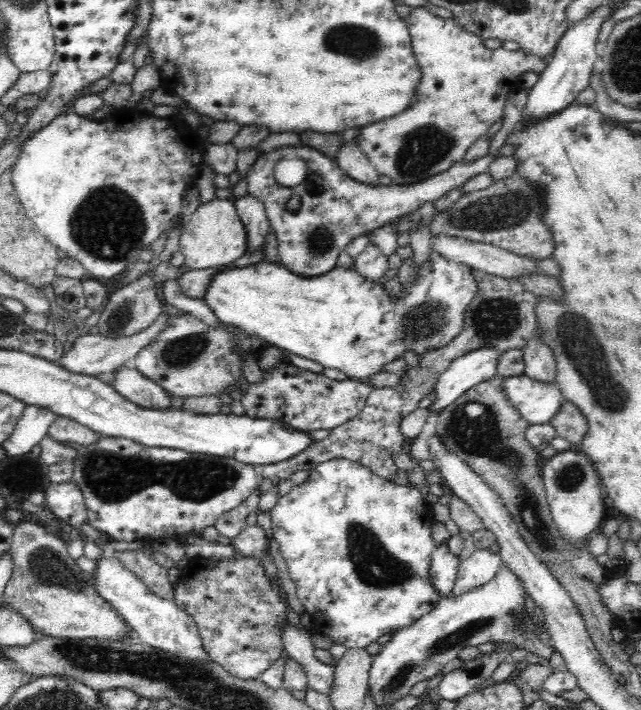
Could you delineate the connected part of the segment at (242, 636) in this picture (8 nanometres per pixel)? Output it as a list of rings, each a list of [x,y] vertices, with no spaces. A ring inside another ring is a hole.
[[[236,552],[230,560],[193,558],[184,569],[174,589],[173,600],[186,611],[197,625],[202,649],[216,664],[226,669],[230,676],[244,680],[259,679],[283,654],[281,628],[276,626],[287,620],[278,587],[266,577],[262,564],[254,557],[244,557]]]

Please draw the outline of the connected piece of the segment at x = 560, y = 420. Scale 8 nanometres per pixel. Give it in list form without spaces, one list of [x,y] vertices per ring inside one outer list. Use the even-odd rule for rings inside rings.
[[[563,400],[558,413],[548,423],[554,427],[556,435],[566,439],[575,447],[578,446],[588,430],[588,423],[581,411],[566,400]]]

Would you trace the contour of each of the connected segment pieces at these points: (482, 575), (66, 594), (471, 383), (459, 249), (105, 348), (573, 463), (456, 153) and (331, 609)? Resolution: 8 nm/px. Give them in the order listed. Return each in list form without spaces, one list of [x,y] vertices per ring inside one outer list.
[[[475,549],[469,558],[461,561],[458,574],[450,590],[450,597],[469,593],[490,582],[501,567],[500,555],[488,549]]]
[[[20,523],[14,527],[13,537],[9,548],[12,555],[12,574],[6,582],[2,607],[20,614],[32,626],[39,635],[56,638],[73,639],[109,639],[120,641],[124,634],[133,635],[125,621],[119,618],[118,613],[110,607],[94,589],[94,581],[87,573],[76,564],[76,561],[68,555],[65,541],[50,533],[46,527],[37,523]]]
[[[480,348],[452,361],[450,367],[438,378],[433,390],[430,414],[440,416],[442,410],[452,406],[462,394],[491,380],[496,374],[499,354],[493,348]]]
[[[431,234],[430,250],[446,257],[446,261],[456,261],[472,270],[502,278],[514,279],[514,276],[536,271],[535,261],[529,257],[460,236]]]
[[[160,313],[160,316],[149,326],[146,330],[140,331],[132,338],[118,338],[111,340],[97,334],[86,333],[78,338],[72,348],[68,350],[57,362],[61,368],[68,370],[71,374],[82,374],[96,378],[101,374],[107,372],[115,373],[118,369],[123,367],[123,363],[127,360],[134,359],[140,350],[143,350],[147,344],[155,340],[156,334],[166,326],[169,316]]]
[[[574,448],[554,454],[541,467],[541,478],[554,522],[565,542],[578,544],[590,532],[599,531],[604,518],[604,489],[592,461],[584,453]]]
[[[422,7],[412,8],[405,20],[410,33],[410,47],[416,64],[420,67],[420,82],[414,88],[414,102],[394,118],[382,118],[378,122],[359,127],[360,133],[352,140],[379,175],[392,178],[394,185],[416,184],[448,170],[454,163],[462,162],[463,154],[474,142],[488,132],[492,124],[503,118],[502,111],[509,89],[517,77],[532,71],[540,74],[550,58],[540,58],[526,49],[506,50],[502,46],[494,50],[482,45],[482,38],[470,33],[451,19],[440,18]]]
[[[340,456],[340,458],[330,458],[310,470],[308,481],[301,486],[293,486],[289,494],[279,497],[269,514],[272,529],[271,538],[274,538],[278,544],[279,552],[288,567],[290,580],[296,586],[296,594],[302,606],[312,615],[313,632],[318,632],[329,638],[334,644],[341,644],[347,649],[363,649],[368,644],[376,642],[384,634],[394,634],[406,626],[412,626],[416,620],[434,610],[434,607],[442,599],[432,584],[430,574],[431,554],[436,546],[431,530],[436,520],[432,514],[431,499],[425,498],[416,488],[392,484],[391,481],[373,474],[369,468],[362,466],[361,463]]]

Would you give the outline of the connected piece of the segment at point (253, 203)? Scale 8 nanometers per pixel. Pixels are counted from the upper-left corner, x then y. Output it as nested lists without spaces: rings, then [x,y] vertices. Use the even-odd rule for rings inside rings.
[[[248,194],[236,199],[233,203],[236,214],[246,229],[246,250],[244,250],[244,254],[249,255],[261,250],[266,237],[271,232],[264,205],[260,200]]]

